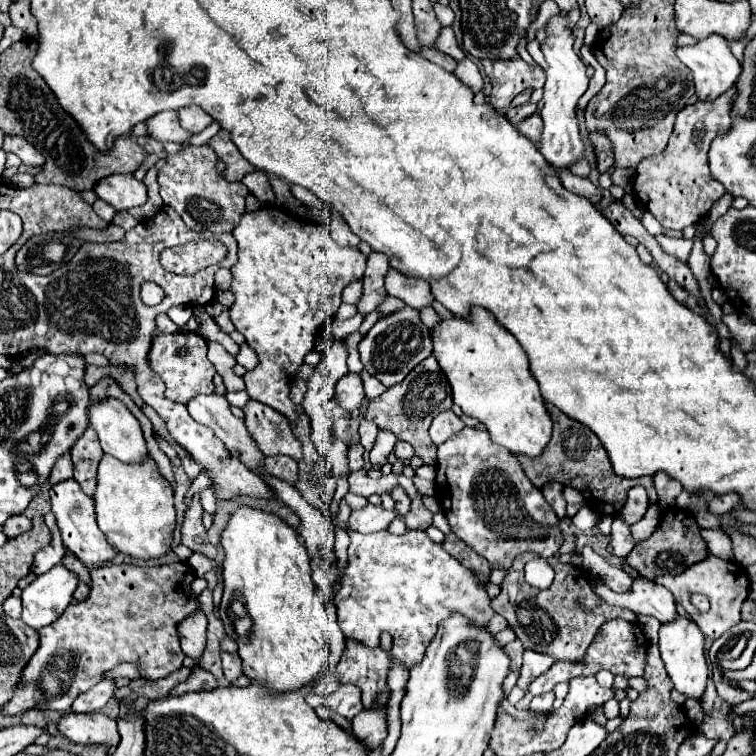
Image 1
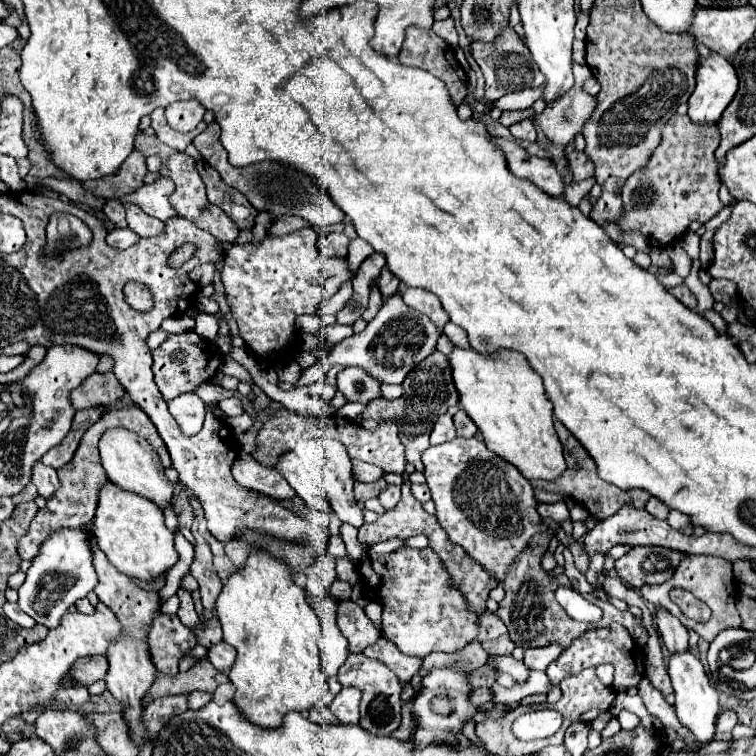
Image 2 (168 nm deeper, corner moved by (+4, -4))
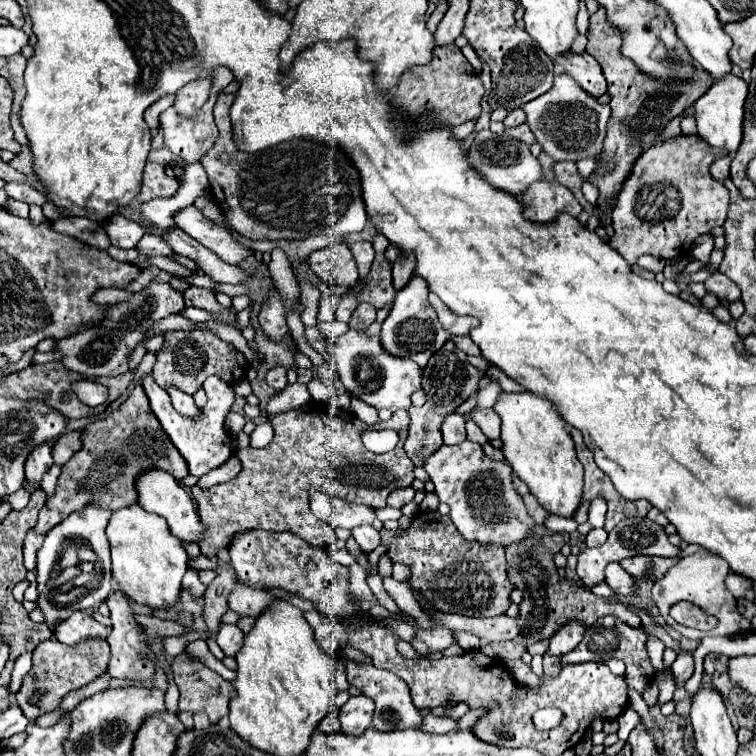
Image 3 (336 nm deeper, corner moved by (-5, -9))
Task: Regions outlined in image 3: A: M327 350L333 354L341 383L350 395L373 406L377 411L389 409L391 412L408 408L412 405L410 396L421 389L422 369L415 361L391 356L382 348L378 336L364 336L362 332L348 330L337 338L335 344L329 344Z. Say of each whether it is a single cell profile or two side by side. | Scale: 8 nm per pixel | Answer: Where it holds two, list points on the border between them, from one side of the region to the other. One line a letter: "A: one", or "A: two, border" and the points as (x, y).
A: one

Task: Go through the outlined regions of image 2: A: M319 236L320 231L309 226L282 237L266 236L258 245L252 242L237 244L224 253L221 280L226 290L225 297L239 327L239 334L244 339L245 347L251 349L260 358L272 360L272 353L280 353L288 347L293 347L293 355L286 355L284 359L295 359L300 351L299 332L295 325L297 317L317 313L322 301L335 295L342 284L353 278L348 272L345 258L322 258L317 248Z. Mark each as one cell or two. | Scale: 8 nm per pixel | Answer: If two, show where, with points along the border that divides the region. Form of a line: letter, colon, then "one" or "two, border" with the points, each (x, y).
A: one

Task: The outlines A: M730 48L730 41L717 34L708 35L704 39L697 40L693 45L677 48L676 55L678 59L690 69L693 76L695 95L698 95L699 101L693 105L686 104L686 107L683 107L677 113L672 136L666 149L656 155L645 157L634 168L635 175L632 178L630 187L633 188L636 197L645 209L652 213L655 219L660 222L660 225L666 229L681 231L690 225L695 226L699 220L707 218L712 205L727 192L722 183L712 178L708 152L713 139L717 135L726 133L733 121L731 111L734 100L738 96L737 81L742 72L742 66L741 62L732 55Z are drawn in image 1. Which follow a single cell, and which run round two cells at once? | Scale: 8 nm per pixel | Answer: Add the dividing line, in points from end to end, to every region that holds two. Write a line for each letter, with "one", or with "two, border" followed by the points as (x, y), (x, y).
A: two, border (736, 84), (734, 83), (715, 98), (699, 100)

